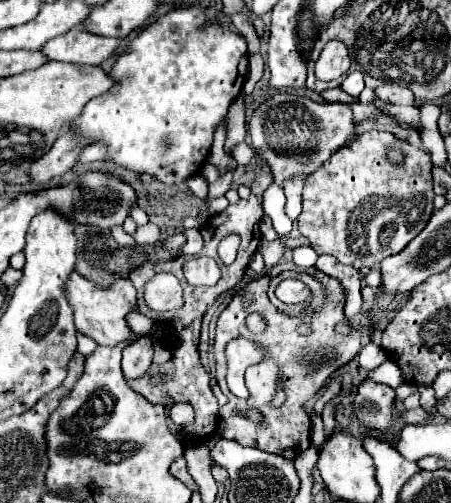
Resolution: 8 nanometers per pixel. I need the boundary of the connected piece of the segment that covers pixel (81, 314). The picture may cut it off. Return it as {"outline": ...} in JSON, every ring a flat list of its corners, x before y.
{"outline":[[74,271,70,275,70,283,68,283,68,301,74,307,76,329,82,335,94,339,98,345,104,345,104,347,116,347,118,343,132,345,142,337,142,335,136,335,126,323,126,315,130,311,138,311,136,289,130,279,116,279,112,287,100,289,100,287,94,287,94,283,90,283,88,279,80,277]]}

